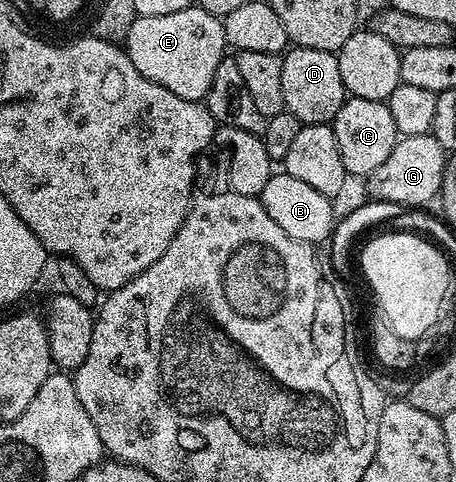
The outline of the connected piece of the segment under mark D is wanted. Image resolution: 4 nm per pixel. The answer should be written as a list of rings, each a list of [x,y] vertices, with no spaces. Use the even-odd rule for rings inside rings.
[[[291,47],[282,54],[282,59],[281,91],[285,94],[286,112],[293,114],[300,123],[305,125],[330,125],[349,96],[345,83],[341,83],[338,56],[329,51],[317,51],[313,47]]]

